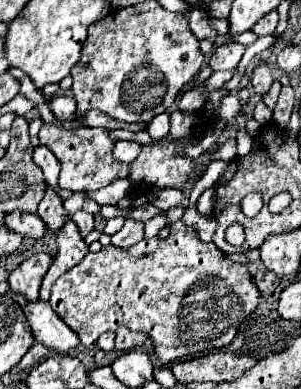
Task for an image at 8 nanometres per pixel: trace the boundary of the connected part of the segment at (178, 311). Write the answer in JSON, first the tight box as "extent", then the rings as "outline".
{"extent":[50,222,260,364],"outline":[[[176,222],[172,224],[170,234],[172,248],[164,248],[164,240],[158,238],[144,238],[128,250],[110,244],[100,252],[86,254],[80,264],[56,280],[52,286],[50,306],[80,336],[84,346],[92,346],[98,336],[108,330],[116,332],[120,326],[126,326],[152,338],[154,354],[162,364],[170,364],[176,358],[188,358],[194,354],[210,354],[212,350],[220,348],[224,348],[224,352],[232,352],[232,344],[240,340],[240,324],[246,322],[246,318],[256,310],[256,304],[260,302],[260,292],[252,282],[248,266],[228,260],[212,242],[204,244],[198,238],[194,226]]]}

